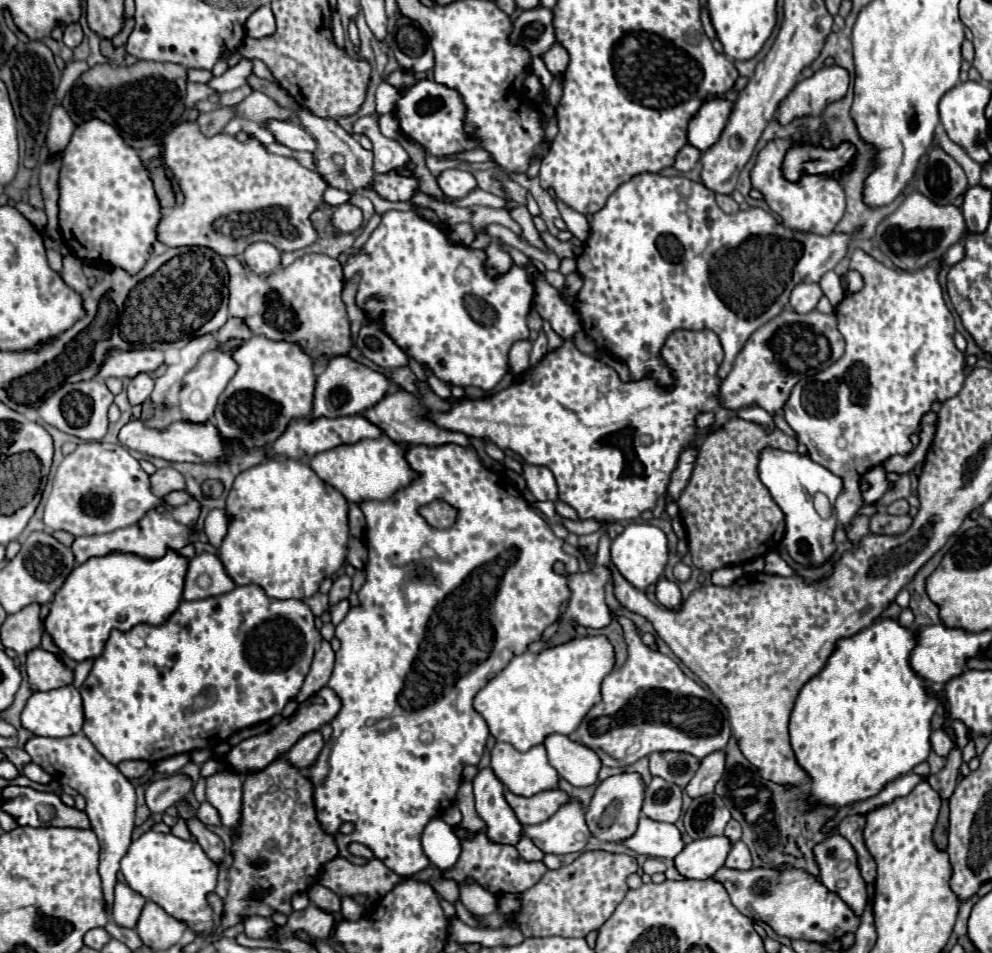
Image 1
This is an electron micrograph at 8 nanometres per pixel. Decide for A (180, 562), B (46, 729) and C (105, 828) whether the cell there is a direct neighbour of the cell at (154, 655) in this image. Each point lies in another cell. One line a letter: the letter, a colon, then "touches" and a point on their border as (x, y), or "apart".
A: touches (138, 624)
B: touches (82, 709)
C: touches (98, 750)

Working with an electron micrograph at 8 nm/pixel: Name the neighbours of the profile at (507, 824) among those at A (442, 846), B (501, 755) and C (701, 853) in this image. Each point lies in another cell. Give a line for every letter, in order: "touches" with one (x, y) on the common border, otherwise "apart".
A: apart
B: touches (497, 777)
C: apart

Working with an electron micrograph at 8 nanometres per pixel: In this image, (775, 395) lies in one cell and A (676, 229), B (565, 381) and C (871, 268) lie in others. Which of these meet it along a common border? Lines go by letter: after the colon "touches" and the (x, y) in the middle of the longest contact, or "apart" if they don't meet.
A: touches (749, 337)
B: touches (719, 393)
C: touches (824, 368)

